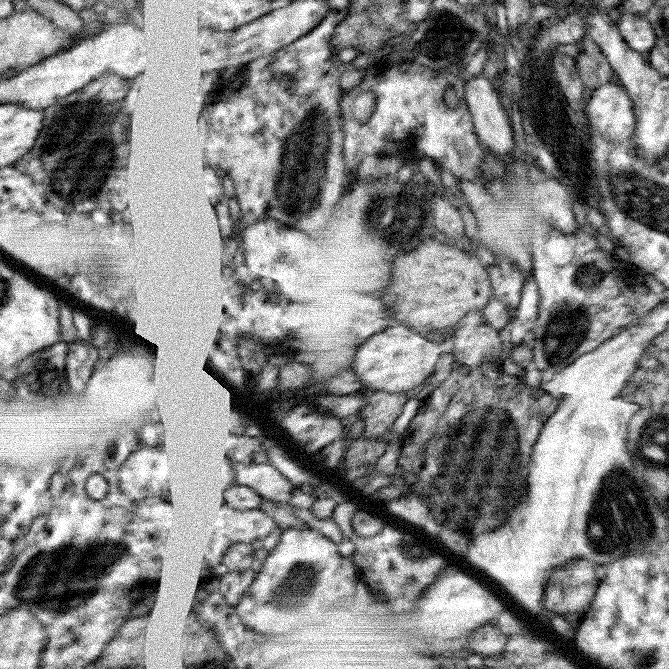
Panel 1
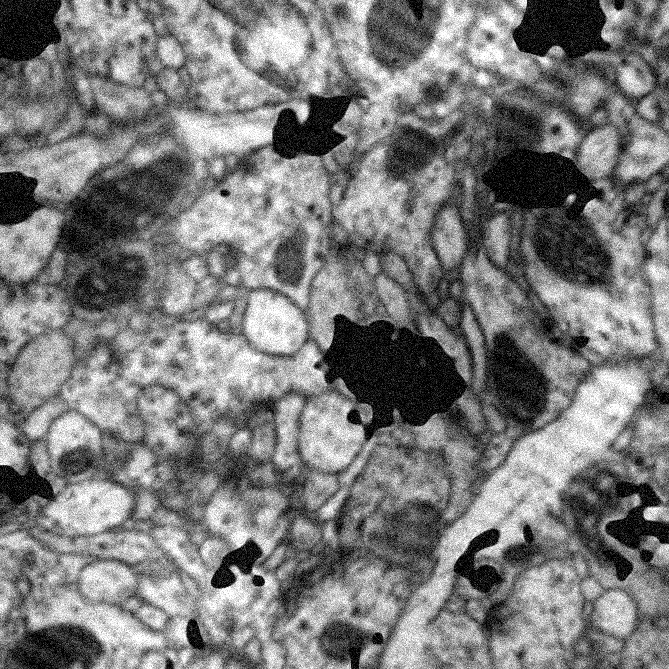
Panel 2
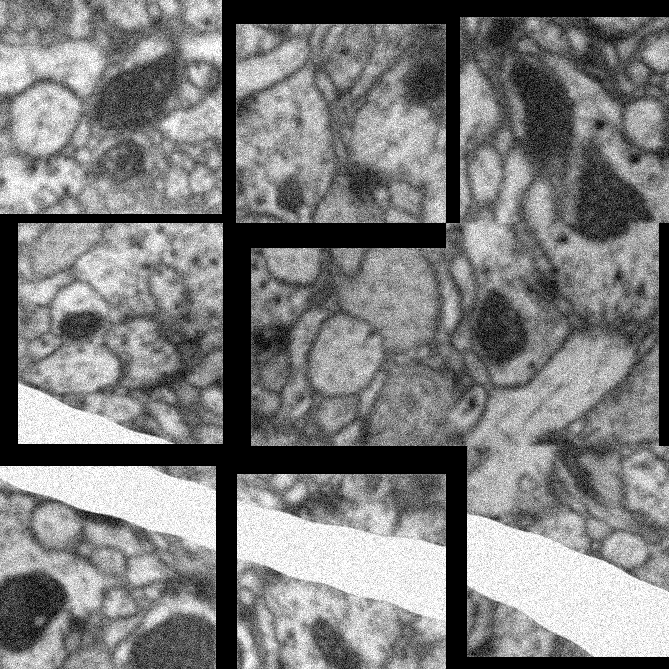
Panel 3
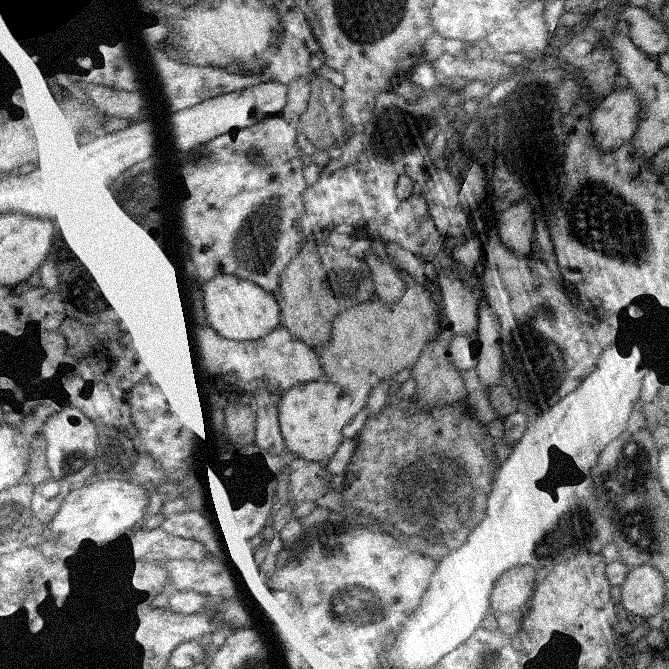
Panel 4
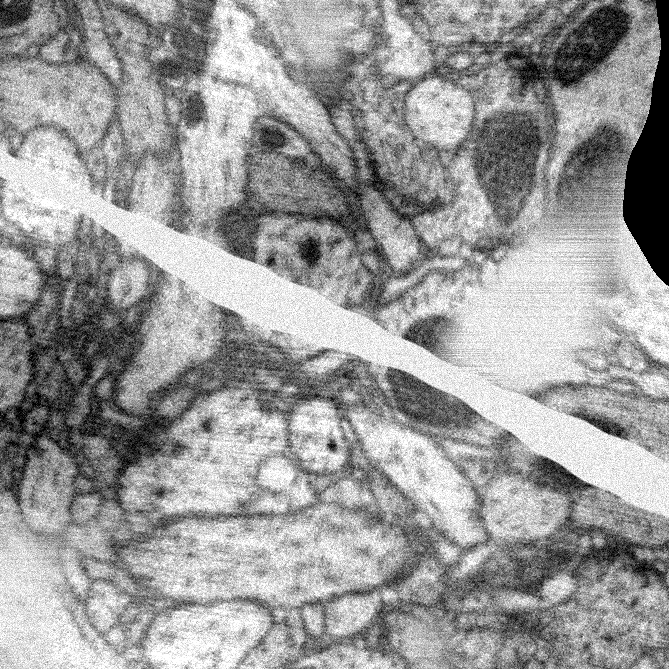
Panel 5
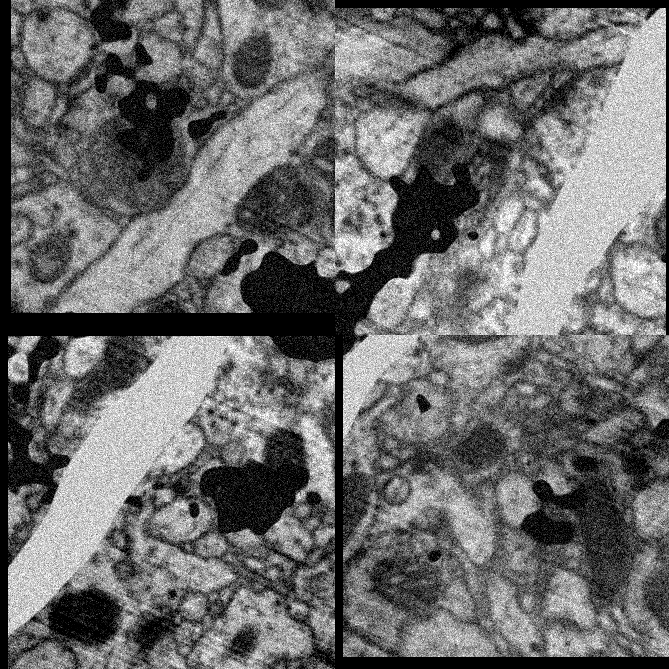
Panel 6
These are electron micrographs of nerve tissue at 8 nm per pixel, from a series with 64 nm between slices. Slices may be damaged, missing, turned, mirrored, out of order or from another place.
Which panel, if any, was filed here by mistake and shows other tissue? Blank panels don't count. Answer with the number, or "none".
5

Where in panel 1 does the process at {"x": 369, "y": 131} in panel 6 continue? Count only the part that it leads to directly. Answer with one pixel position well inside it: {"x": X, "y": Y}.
{"x": 3, "y": 132}

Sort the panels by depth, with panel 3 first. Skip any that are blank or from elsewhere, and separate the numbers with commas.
3, 2, 4, 1, 6

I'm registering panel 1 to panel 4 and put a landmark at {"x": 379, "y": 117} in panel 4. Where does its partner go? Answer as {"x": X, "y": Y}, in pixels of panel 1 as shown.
{"x": 432, "y": 15}

